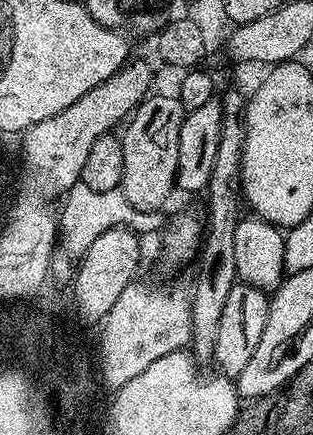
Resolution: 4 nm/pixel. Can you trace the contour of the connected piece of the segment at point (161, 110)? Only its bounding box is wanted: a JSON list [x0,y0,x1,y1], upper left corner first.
[120,94,186,211]

